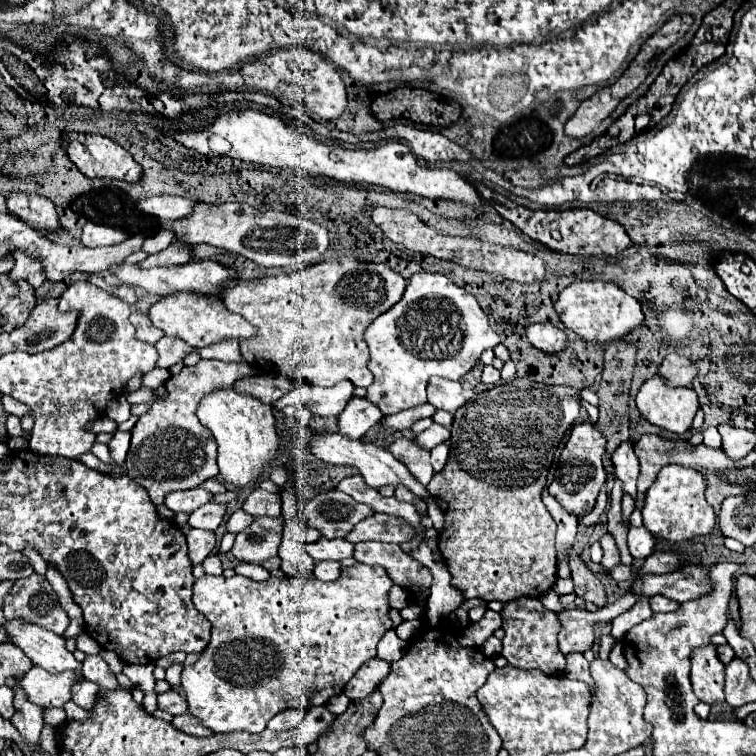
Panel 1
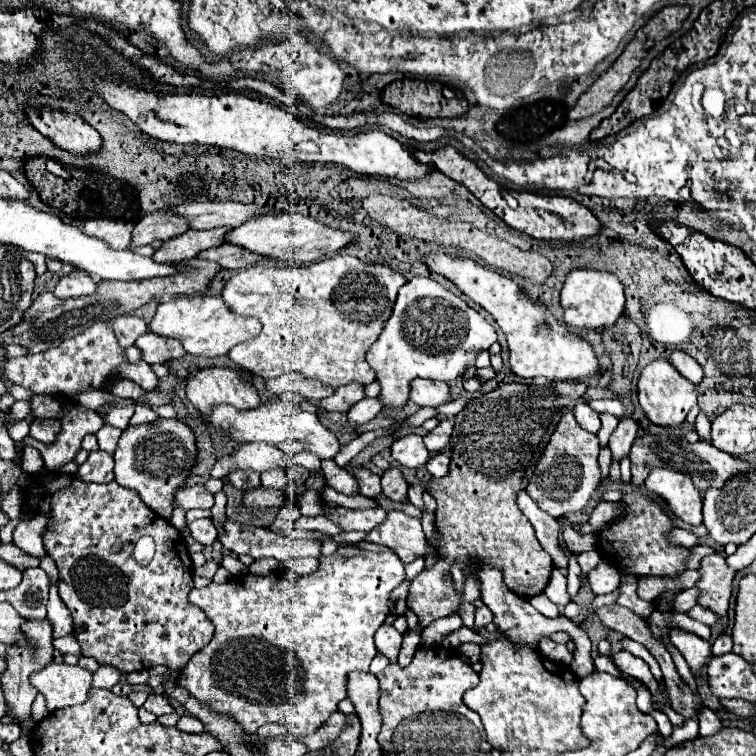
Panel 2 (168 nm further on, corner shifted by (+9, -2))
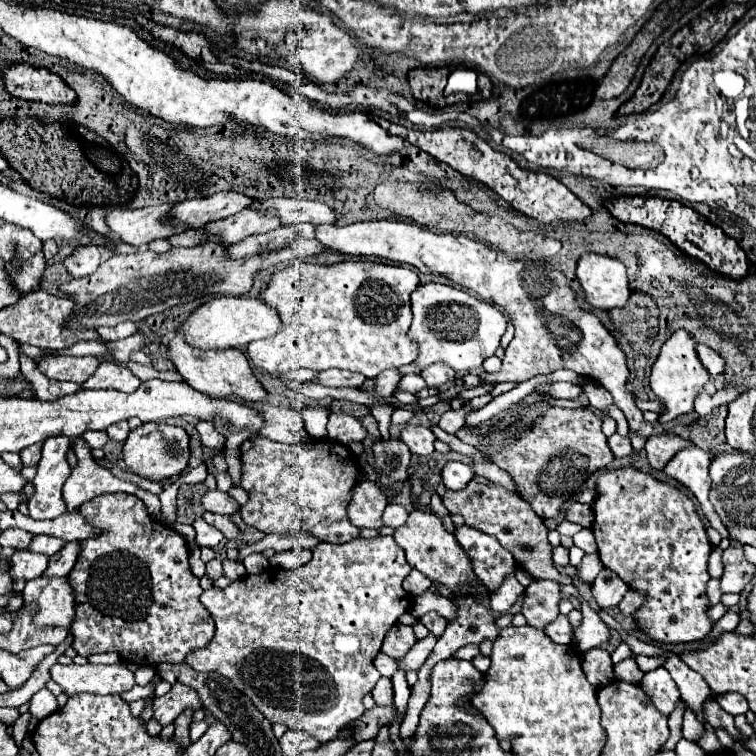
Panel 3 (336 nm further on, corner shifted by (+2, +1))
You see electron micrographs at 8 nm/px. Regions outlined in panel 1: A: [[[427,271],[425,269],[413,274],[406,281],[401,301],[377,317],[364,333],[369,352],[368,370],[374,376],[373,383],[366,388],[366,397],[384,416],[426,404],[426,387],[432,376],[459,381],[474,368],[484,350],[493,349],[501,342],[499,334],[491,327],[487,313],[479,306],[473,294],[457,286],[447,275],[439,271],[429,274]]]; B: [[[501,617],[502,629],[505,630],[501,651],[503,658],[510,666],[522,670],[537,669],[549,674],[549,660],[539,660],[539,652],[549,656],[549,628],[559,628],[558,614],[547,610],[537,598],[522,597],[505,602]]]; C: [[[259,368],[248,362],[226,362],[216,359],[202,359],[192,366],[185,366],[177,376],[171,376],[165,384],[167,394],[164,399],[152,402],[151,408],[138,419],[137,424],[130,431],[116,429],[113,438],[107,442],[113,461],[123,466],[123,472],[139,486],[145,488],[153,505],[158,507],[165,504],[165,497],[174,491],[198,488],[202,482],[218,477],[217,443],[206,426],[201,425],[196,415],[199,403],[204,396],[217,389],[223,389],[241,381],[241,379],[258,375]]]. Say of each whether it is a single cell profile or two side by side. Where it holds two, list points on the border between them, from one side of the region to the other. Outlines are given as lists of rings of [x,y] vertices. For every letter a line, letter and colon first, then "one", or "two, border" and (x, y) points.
A: one
B: one
C: two, border (131, 432), (125, 461), (121, 464)

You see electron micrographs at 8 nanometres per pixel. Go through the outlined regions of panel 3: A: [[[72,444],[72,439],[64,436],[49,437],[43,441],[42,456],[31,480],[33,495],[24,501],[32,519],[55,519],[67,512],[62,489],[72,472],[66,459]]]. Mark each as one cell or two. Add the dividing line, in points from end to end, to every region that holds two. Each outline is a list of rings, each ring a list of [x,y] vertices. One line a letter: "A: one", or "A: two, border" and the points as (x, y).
A: one

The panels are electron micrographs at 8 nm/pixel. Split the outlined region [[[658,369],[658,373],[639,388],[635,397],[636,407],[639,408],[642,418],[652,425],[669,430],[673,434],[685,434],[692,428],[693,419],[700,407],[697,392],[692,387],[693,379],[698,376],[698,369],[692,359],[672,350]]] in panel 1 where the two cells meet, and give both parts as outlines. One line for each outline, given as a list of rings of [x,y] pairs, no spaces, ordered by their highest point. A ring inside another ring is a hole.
[[[672,350],[665,356],[658,369],[659,376],[671,386],[692,387],[693,379],[698,376],[698,369],[692,359]]]
[[[658,373],[641,385],[635,402],[642,418],[677,435],[692,428],[700,407],[693,387],[671,386]]]

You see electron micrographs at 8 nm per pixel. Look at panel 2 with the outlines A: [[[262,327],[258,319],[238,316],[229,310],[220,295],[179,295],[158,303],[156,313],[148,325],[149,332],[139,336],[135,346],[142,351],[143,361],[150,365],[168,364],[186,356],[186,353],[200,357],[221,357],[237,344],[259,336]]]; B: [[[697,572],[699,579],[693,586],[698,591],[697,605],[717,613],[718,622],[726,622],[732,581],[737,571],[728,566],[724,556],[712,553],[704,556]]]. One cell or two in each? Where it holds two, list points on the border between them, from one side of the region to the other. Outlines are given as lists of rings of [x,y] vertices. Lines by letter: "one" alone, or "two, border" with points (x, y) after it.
A: two, border (149, 331), (177, 339), (185, 353)
B: one

